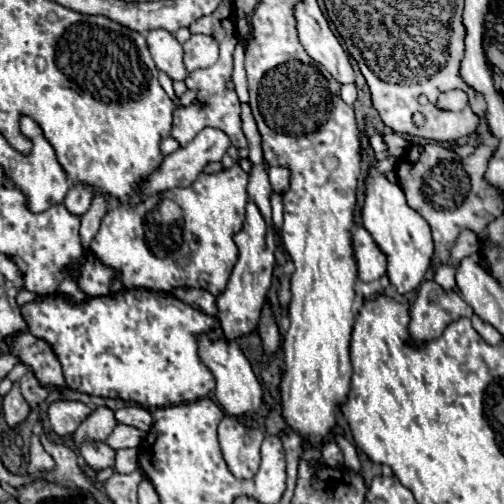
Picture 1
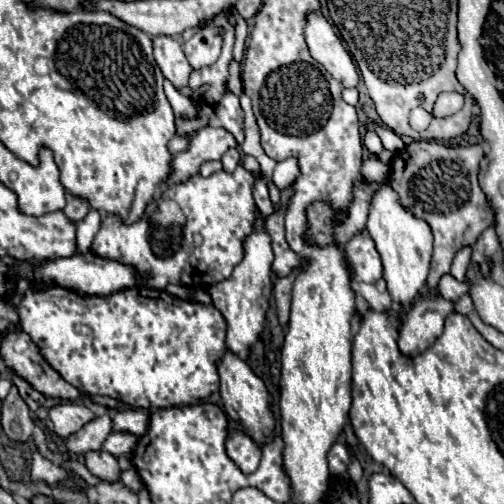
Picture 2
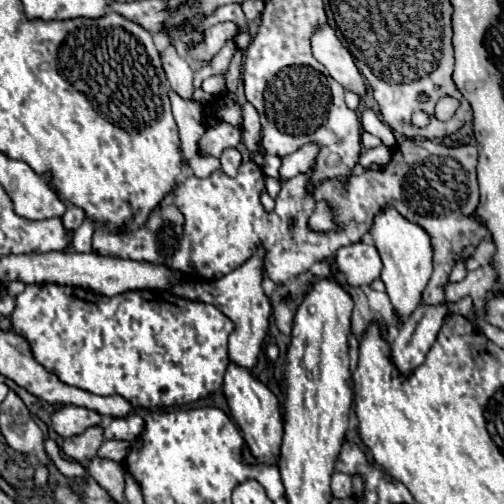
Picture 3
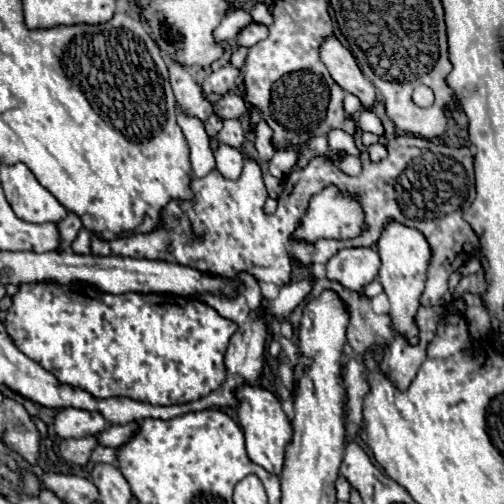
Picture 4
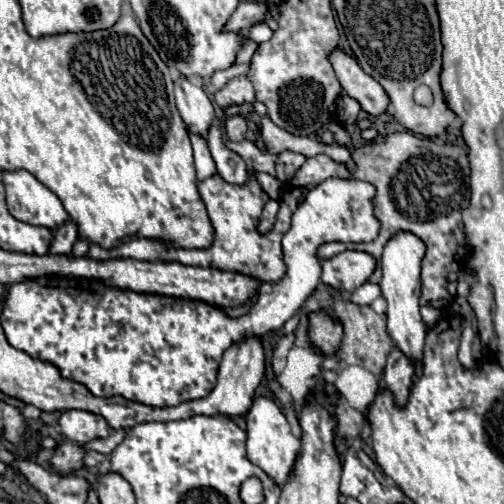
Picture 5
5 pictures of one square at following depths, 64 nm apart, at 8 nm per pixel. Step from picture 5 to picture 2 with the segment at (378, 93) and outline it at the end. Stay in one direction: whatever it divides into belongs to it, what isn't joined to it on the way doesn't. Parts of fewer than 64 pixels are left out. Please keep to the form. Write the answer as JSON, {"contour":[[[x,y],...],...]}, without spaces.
{"contour":[[[308,12],[304,26],[304,40],[310,56],[320,62],[342,86],[350,88],[358,84],[356,66],[334,34],[334,28],[322,16],[322,12]]]}

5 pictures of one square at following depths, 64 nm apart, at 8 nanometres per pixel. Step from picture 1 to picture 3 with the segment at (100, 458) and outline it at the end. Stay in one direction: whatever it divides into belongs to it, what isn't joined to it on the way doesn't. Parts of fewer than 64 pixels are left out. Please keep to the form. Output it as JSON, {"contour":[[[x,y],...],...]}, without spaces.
{"contour":[[[94,456],[88,464],[88,474],[112,496],[112,500],[124,500],[124,468],[122,464]]]}

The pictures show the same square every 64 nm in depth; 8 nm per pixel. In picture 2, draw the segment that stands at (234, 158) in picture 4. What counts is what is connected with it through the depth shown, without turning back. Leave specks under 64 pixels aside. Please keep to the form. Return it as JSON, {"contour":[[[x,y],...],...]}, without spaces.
{"contour":[[[230,148],[221,159],[223,169],[226,170],[226,172],[232,172],[232,170],[240,164],[240,161],[241,154],[238,148]]]}

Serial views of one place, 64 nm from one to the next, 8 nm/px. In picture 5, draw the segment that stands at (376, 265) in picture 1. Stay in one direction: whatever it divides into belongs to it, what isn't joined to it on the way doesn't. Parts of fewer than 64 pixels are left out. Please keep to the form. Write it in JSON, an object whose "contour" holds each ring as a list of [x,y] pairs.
{"contour":[[[346,250],[322,264],[322,282],[350,294],[368,282],[374,270],[376,258],[372,254]]]}

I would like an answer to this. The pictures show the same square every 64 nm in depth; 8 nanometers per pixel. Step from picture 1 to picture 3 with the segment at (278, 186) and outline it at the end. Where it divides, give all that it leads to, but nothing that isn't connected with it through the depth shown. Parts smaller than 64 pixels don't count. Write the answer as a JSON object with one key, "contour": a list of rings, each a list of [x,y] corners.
{"contour":[[[306,144],[298,152],[294,152],[290,156],[284,156],[282,166],[278,170],[278,180],[286,182],[286,180],[290,180],[298,174],[304,174],[308,170],[308,166],[312,164],[312,160],[316,158],[316,152],[318,152],[316,144]]]}

